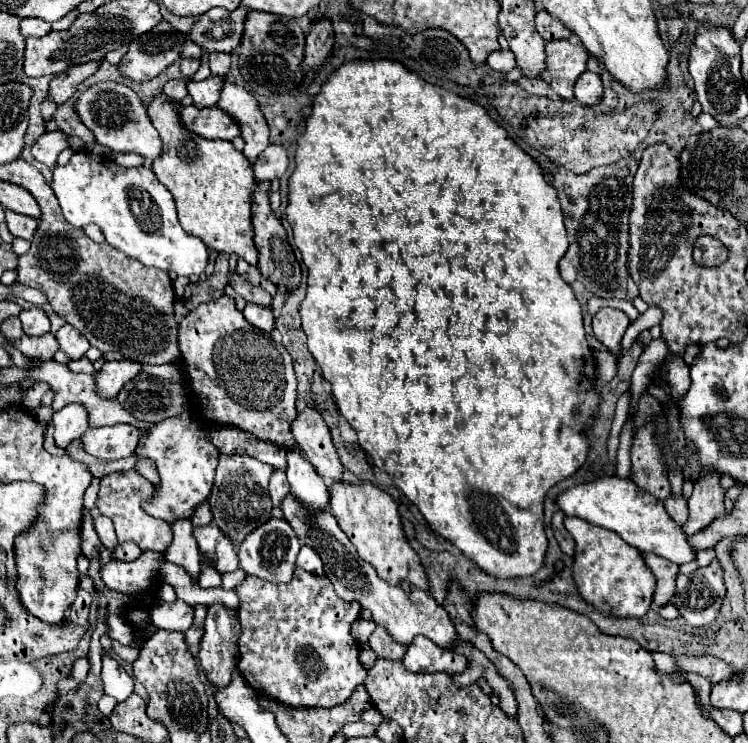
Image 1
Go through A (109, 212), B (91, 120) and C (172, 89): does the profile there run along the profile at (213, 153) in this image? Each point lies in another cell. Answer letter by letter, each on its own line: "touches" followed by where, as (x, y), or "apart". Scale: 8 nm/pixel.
A: touches (176, 209)
B: touches (156, 132)
C: touches (170, 98)

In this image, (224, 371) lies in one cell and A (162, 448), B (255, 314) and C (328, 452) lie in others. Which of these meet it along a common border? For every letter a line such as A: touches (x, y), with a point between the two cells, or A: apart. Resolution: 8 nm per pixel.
A: touches (200, 417)
B: touches (253, 325)
C: touches (291, 426)

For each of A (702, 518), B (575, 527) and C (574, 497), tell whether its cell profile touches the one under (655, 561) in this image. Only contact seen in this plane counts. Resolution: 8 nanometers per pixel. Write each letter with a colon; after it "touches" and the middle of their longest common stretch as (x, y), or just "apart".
A: apart
B: touches (651, 573)
C: touches (661, 557)

